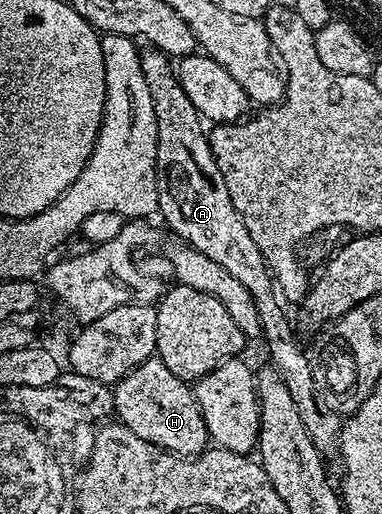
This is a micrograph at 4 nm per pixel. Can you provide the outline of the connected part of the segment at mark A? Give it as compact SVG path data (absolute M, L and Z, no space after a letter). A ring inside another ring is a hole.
M145 45L140 48L139 69L143 69L143 81L147 81L157 122L157 209L160 218L165 218L166 225L181 238L178 240L182 244L211 257L215 265L223 265L223 269L227 269L227 273L236 277L247 293L251 293L255 309L259 309L261 335L269 346L272 366L277 368L295 400L295 410L303 421L303 429L307 429L311 437L311 445L315 445L317 452L326 460L336 460L341 453L342 416L331 409L331 405L321 402L317 379L309 366L309 356L297 344L293 327L281 308L282 300L275 290L271 268L266 265L259 245L255 245L249 224L239 217L231 201L231 193L227 193L227 181L223 181L223 173L219 173L206 124L184 93L174 68L170 56L164 55L156 47Z

